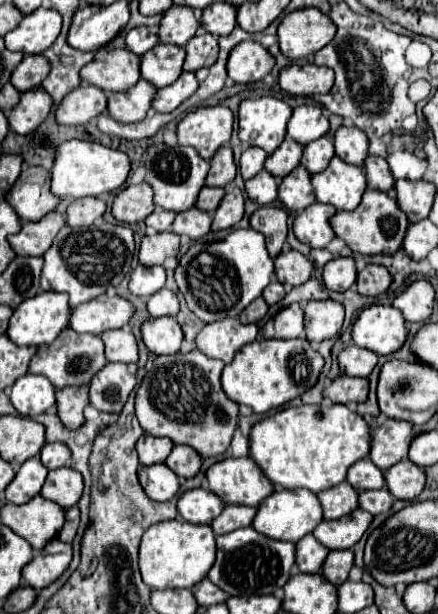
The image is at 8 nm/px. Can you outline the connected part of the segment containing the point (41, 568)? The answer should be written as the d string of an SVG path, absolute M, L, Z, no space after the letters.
M54 538L54 542L48 542L46 548L34 556L34 562L30 562L26 570L22 570L22 578L34 590L42 590L58 580L68 570L70 562L72 546Z

